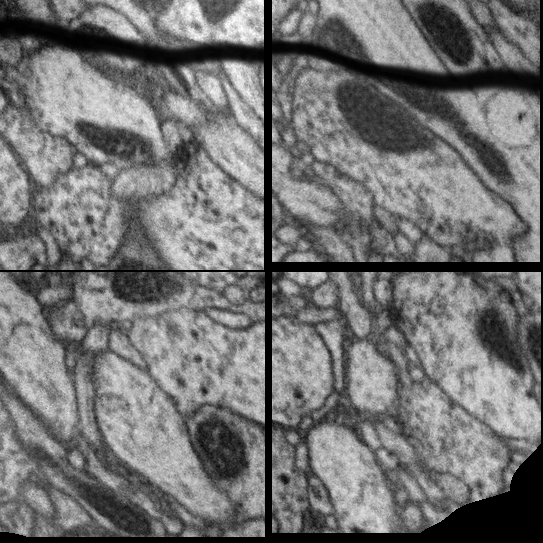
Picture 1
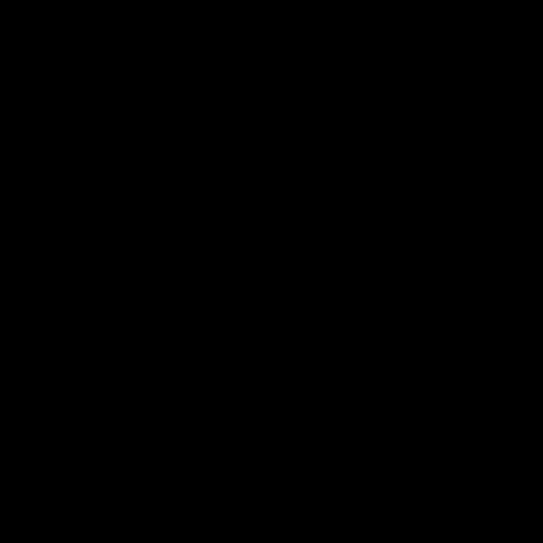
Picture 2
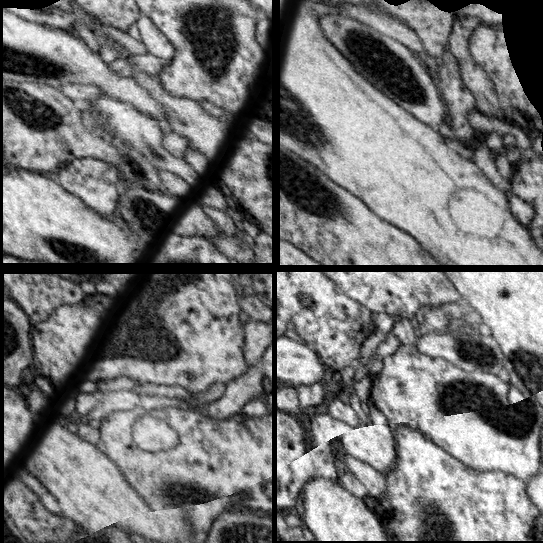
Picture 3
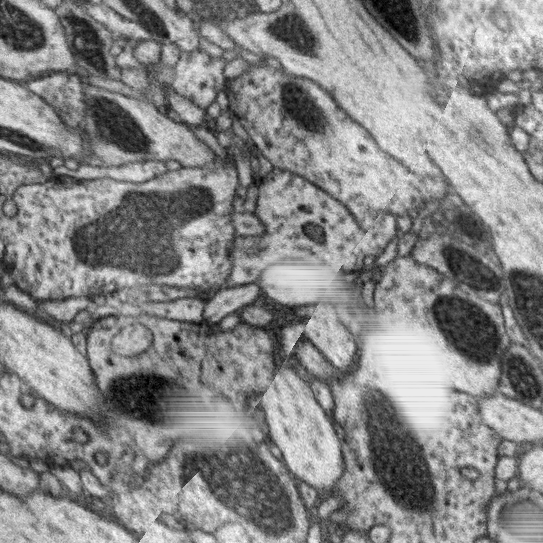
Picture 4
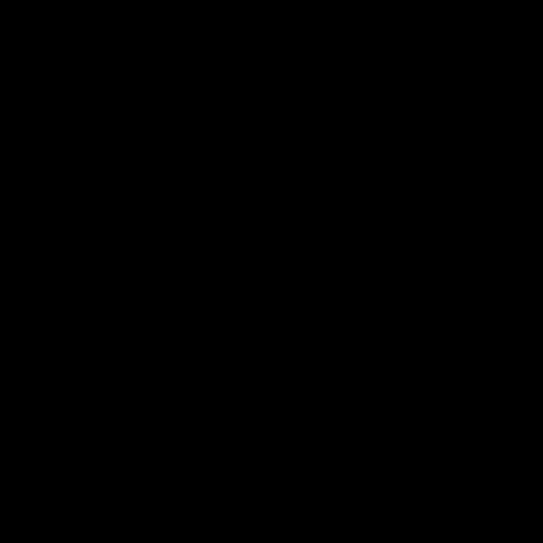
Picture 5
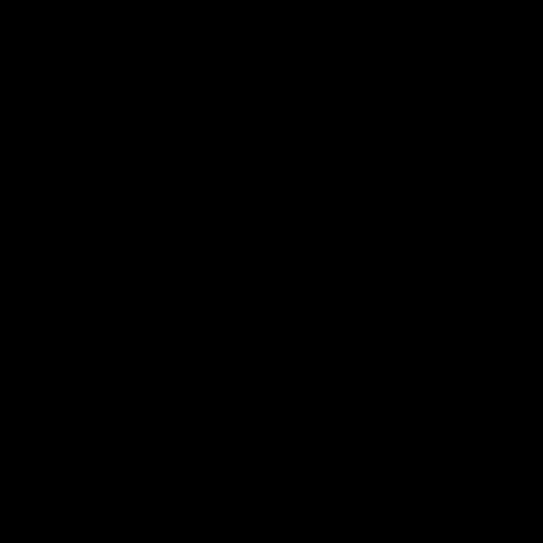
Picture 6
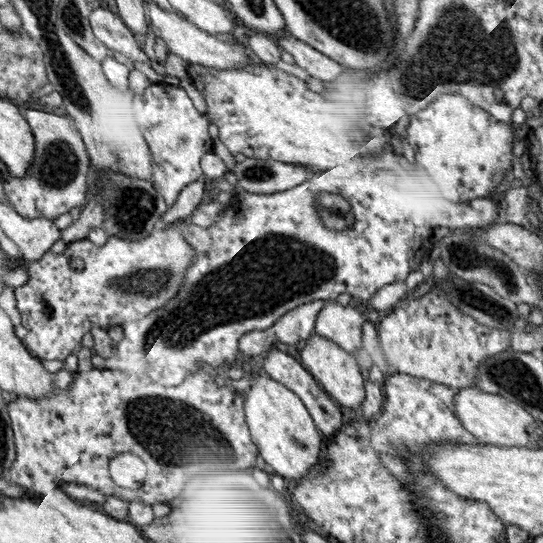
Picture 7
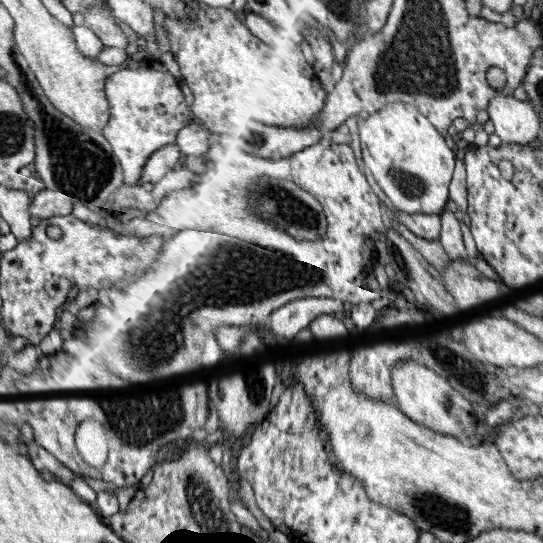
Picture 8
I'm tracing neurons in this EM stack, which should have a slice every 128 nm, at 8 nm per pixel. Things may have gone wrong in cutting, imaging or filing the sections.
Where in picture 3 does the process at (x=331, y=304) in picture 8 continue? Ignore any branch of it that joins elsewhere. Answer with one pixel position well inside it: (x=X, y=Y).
(x=239, y=393)

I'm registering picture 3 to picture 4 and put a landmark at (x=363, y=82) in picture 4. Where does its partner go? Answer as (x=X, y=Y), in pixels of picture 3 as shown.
(x=349, y=149)

